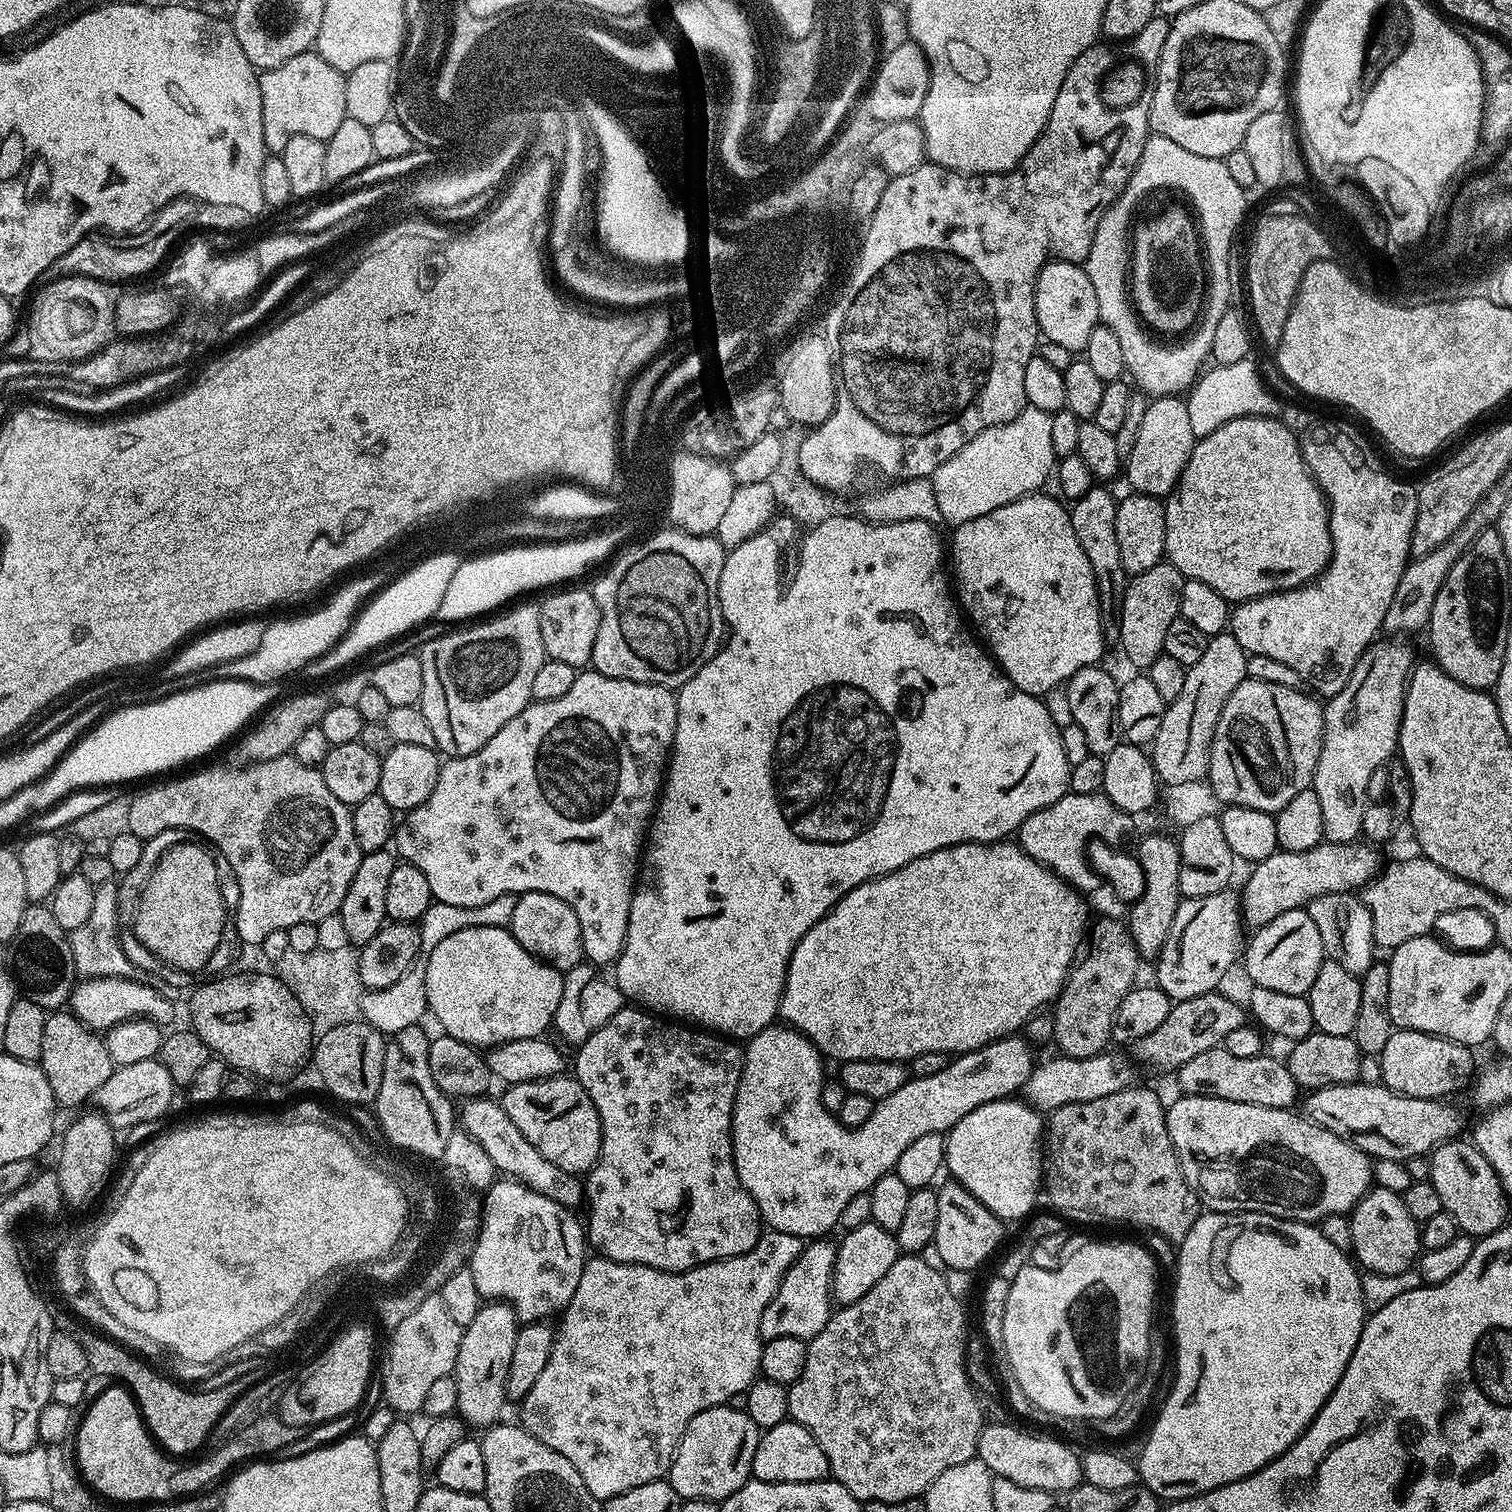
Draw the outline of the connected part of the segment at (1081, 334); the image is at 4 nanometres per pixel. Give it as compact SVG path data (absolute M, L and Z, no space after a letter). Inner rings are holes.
M1049 260L1036 279L1036 326L1039 335L1047 343L1066 346L1066 350L1080 354L1099 323L1098 294L1094 294L1094 282L1090 282L1087 271L1070 260Z

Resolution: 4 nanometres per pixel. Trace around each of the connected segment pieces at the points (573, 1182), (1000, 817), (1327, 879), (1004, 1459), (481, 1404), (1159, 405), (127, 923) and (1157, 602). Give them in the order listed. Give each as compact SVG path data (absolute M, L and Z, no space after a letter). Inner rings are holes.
M473 1098L463 1101L458 1108L458 1124L463 1132L470 1134L482 1150L494 1162L497 1173L505 1177L520 1181L527 1188L538 1190L540 1194L546 1194L548 1198L561 1204L564 1208L575 1209L576 1203L582 1200L582 1180L579 1175L562 1170L554 1166L547 1158L542 1158L530 1142L526 1142L522 1130L510 1122L510 1114L506 1114L503 1103L492 1101L492 1098Z
M777 515L765 531L746 538L746 542L734 546L725 555L722 578L718 578L718 602L725 625L730 626L730 635L710 662L676 692L676 733L670 763L642 849L624 949L614 965L614 982L629 1001L736 1042L747 1042L762 1030L773 1027L780 1011L784 979L794 946L798 946L800 939L847 892L934 850L955 844L1003 841L1020 829L1030 814L1058 802L1058 798L1069 791L1070 765L1066 750L1062 750L1061 728L1050 718L1043 699L1018 690L995 659L968 637L969 625L954 599L946 567L946 544L936 533L937 525L924 520L873 524L863 518L832 516L805 538L796 577L783 592L780 589L780 547L791 528L790 517ZM824 603L837 604L837 608L829 612L816 608Z
M1321 842L1318 847L1301 852L1286 852L1278 850L1270 858L1259 861L1256 868L1248 876L1244 884L1244 893L1239 893L1238 899L1241 905L1242 919L1249 929L1255 930L1274 922L1278 914L1286 914L1286 910L1304 908L1311 900L1326 894L1335 892L1351 893L1352 888L1363 889L1372 883L1381 871L1382 863L1376 857L1377 849L1364 842L1353 842L1351 844L1329 844Z
M985 1423L978 1438L976 1456L992 1471L993 1476L1010 1478L1018 1486L1030 1486L1034 1490L1046 1490L1053 1494L1073 1492L1084 1480L1084 1466L1081 1453L1052 1436L1035 1436L1015 1428L1015 1423L1002 1425Z
M503 1302L481 1303L474 1322L463 1325L462 1342L456 1363L456 1412L465 1425L487 1430L501 1419L508 1399L508 1375L518 1331L516 1312Z
M1180 396L1155 397L1149 403L1146 414L1142 414L1142 426L1138 426L1138 438L1134 441L1134 450L1130 450L1130 458L1126 461L1126 476L1128 472L1128 480L1132 483L1131 491L1141 496L1167 497L1175 488L1197 439L1194 430L1190 430L1190 414L1185 401Z
M176 830L176 840L164 848L164 853L156 852L156 860L148 864L149 873L144 872L144 884L132 896L132 920L120 920L121 928L133 932L134 938L167 967L193 974L203 971L210 962L228 922L220 890L219 863L195 838L195 833Z
M1167 562L1150 566L1150 570L1127 581L1123 589L1124 601L1120 604L1120 648L1125 658L1136 667L1133 669L1146 670L1164 655L1166 630L1170 630L1170 622L1179 617L1184 582L1182 573Z

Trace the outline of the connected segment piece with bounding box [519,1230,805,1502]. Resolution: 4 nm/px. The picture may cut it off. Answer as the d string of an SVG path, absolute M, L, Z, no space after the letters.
M768 1230L761 1235L759 1242L753 1248L746 1250L746 1254L700 1264L697 1268L685 1272L663 1272L645 1264L618 1264L615 1260L589 1259L582 1270L578 1290L574 1290L574 1298L570 1298L570 1302L559 1317L560 1328L558 1324L546 1367L542 1369L542 1374L538 1374L534 1386L530 1386L530 1390L519 1405L519 1408L521 1407L519 1419L523 1428L534 1438L538 1438L538 1442L550 1446L550 1450L568 1459L574 1465L574 1470L582 1474L582 1482L586 1490L590 1490L590 1494L594 1494L594 1498L598 1498L601 1502L614 1498L626 1490L634 1490L634 1486L665 1479L674 1454L678 1450L678 1442L682 1442L682 1434L686 1434L686 1426L690 1418L694 1418L694 1414L702 1414L702 1410L727 1404L733 1394L747 1392L752 1381L760 1376L760 1355L764 1349L760 1339L762 1314L766 1306L770 1306L770 1298L774 1298L786 1270L790 1270L790 1266L798 1258L804 1246L805 1241L799 1236Z

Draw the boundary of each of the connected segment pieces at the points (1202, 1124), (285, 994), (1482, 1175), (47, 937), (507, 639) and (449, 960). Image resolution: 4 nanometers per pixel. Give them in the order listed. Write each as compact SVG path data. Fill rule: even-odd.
M1177 1095L1164 1117L1170 1142L1182 1174L1205 1209L1214 1212L1261 1212L1283 1220L1319 1222L1328 1216L1351 1213L1355 1204L1373 1187L1373 1161L1368 1153L1318 1126L1303 1114L1286 1108L1267 1108L1246 1102L1230 1102L1213 1096Z
M242 972L228 975L205 979L206 982L201 988L196 986L191 989L191 1031L198 1033L202 1042L206 1042L209 1053L215 1054L233 1069L247 1072L261 1081L284 1082L280 1080L288 1080L291 1076L298 1075L300 1067L307 1060L309 1063L314 1052L314 1027L298 998L276 974Z
M1453 1138L1433 1148L1430 1159L1430 1180L1434 1190L1438 1190L1438 1198L1442 1198L1444 1211L1454 1218L1461 1233L1473 1238L1489 1236L1509 1223L1510 1197L1502 1190L1502 1182L1498 1174L1494 1174L1494 1166L1486 1162L1475 1144L1464 1138Z
M32 902L25 907L22 922L18 922L18 930L6 949L8 967L23 999L45 1010L60 1010L69 1003L72 990L78 983L69 937L69 933L58 926L47 903Z
M535 603L519 604L512 606L517 608L509 607L505 616L493 615L488 618L493 620L473 623L476 624L473 628L464 628L461 632L452 630L447 636L430 641L418 652L422 662L422 698L418 707L426 714L436 748L445 757L469 756L482 750L482 746L486 746L486 742L490 742L490 738L494 738L510 718L533 703L534 678L538 674L538 666L542 666L546 659L540 609Z
M474 926L442 938L434 950L427 953L426 998L428 1012L436 1015L443 1035L453 1036L481 1050L487 1050L507 1040L543 1037L553 1027L555 1011L562 997L564 973L531 954L519 944L508 928Z

